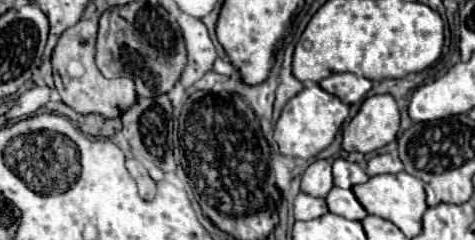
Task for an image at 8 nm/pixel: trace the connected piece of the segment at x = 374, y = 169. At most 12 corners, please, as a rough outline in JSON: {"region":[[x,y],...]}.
{"region":[[378,154],[368,162],[366,174],[398,174],[400,158]]}

